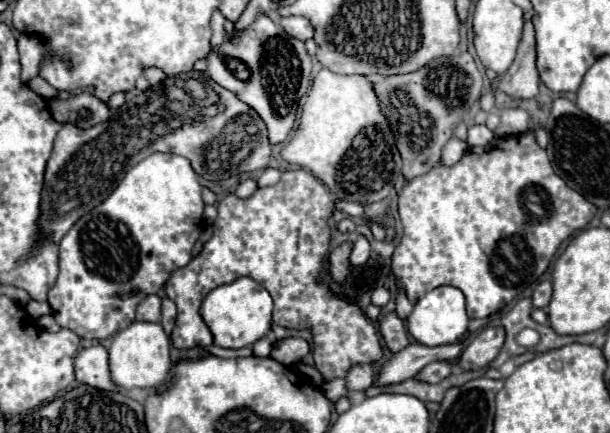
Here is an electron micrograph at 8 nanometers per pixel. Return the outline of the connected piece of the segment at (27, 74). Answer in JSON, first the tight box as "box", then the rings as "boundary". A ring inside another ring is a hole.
{"box":[18,34,46,84],"boundary":[[[20,34],[18,38],[18,52],[20,52],[20,62],[22,62],[22,82],[28,84],[34,76],[38,76],[40,60],[46,52],[46,42],[42,42],[38,36],[30,34]]]}

